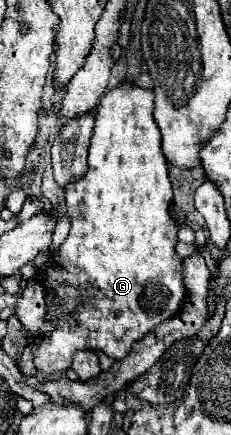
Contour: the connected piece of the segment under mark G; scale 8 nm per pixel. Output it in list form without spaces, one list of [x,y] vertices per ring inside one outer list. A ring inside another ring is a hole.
[[[121,84],[115,90],[111,90],[105,98],[101,98],[101,104],[97,106],[95,112],[95,128],[93,128],[93,136],[91,136],[91,146],[89,146],[89,162],[87,162],[87,172],[79,178],[73,180],[71,184],[67,184],[65,188],[65,212],[71,220],[71,232],[65,238],[65,242],[59,246],[57,252],[53,252],[47,260],[47,264],[43,266],[41,274],[35,276],[35,280],[39,280],[45,288],[45,300],[47,300],[47,312],[45,312],[45,322],[51,322],[55,326],[55,330],[51,334],[43,334],[43,338],[35,344],[33,350],[33,362],[37,372],[43,374],[65,374],[71,368],[73,362],[73,354],[79,350],[91,350],[91,352],[103,352],[113,360],[121,360],[129,354],[131,346],[141,340],[143,336],[147,336],[149,332],[153,332],[155,326],[159,326],[161,322],[173,318],[181,306],[183,300],[187,298],[189,290],[185,288],[183,282],[183,262],[181,256],[175,252],[175,244],[177,244],[177,222],[171,216],[171,204],[173,204],[173,188],[169,182],[169,172],[167,172],[167,160],[161,152],[161,132],[153,120],[153,92],[151,90],[141,90],[137,86],[131,84]]]

